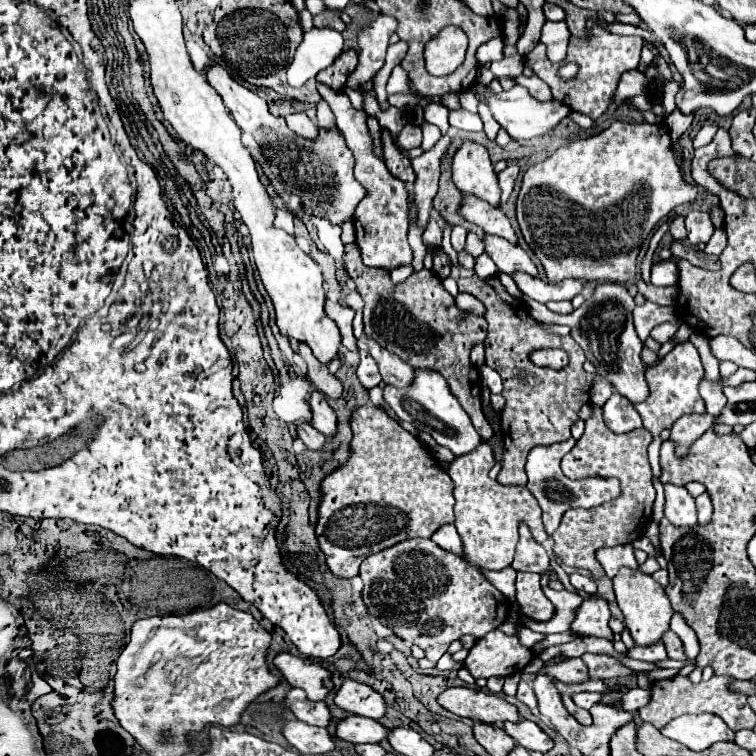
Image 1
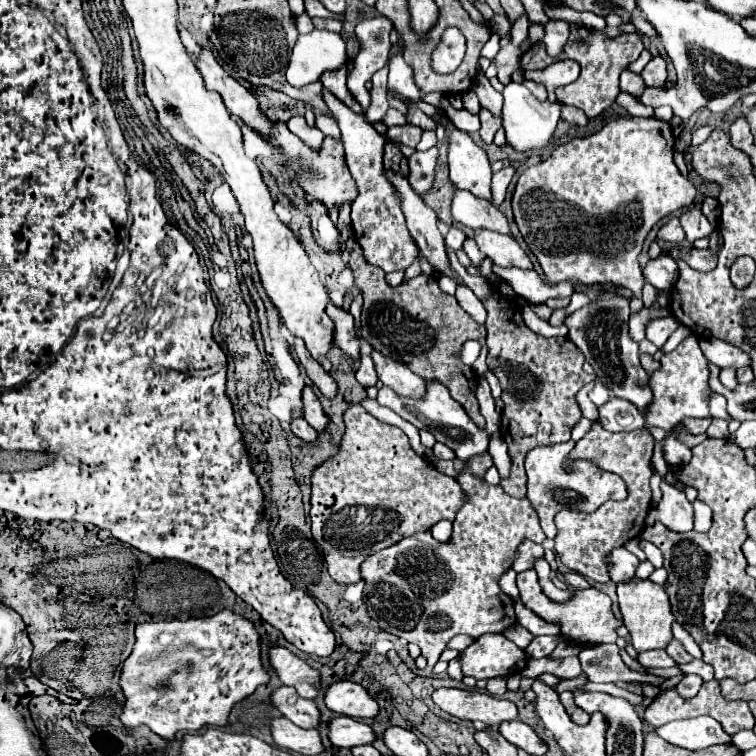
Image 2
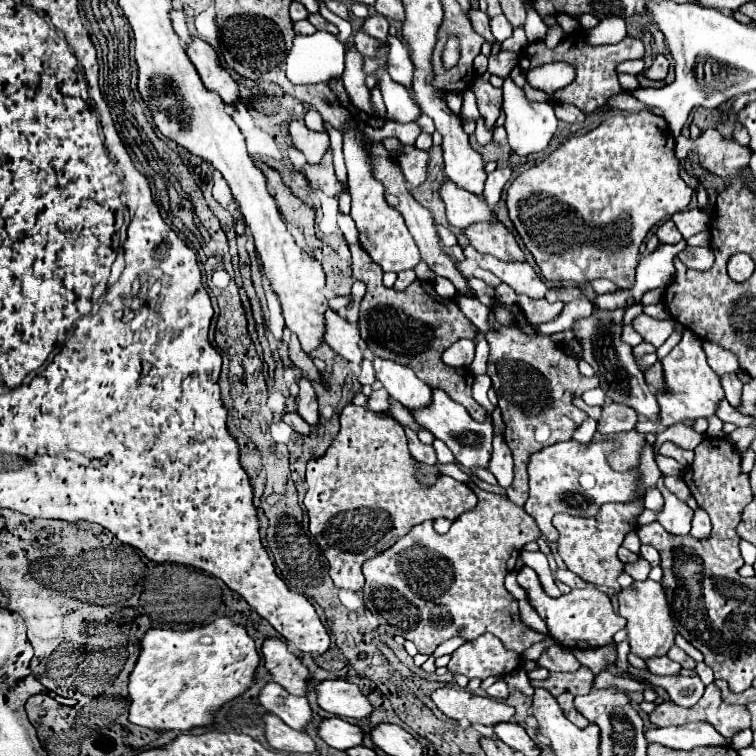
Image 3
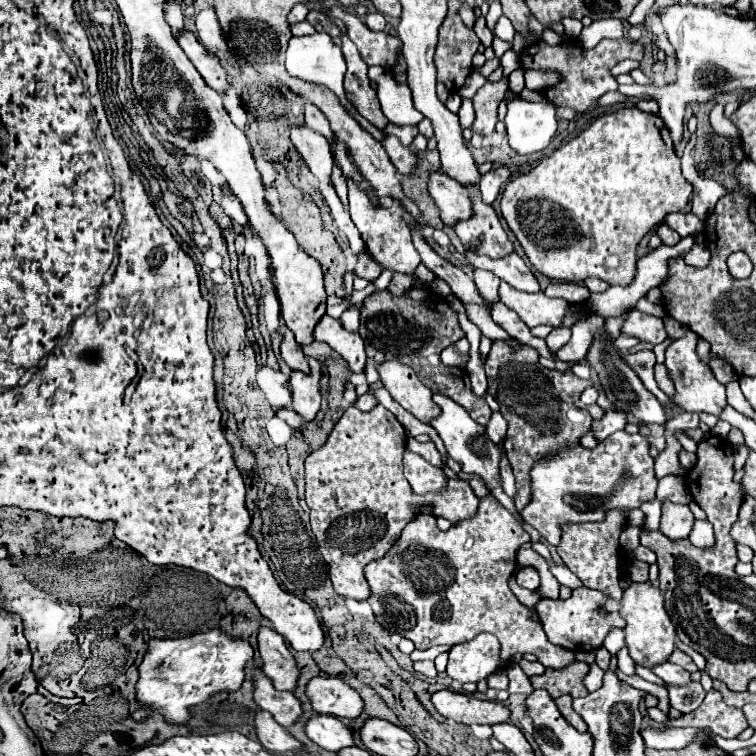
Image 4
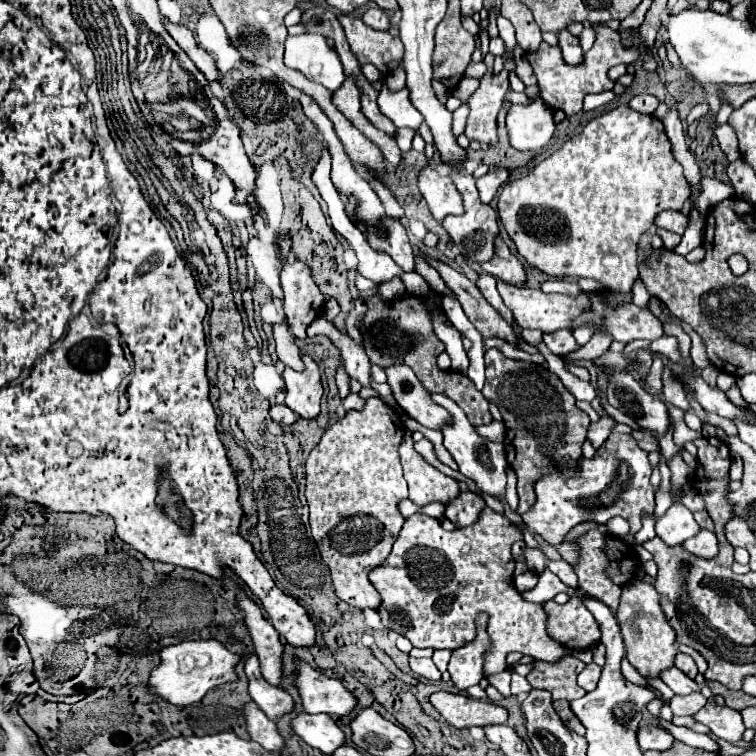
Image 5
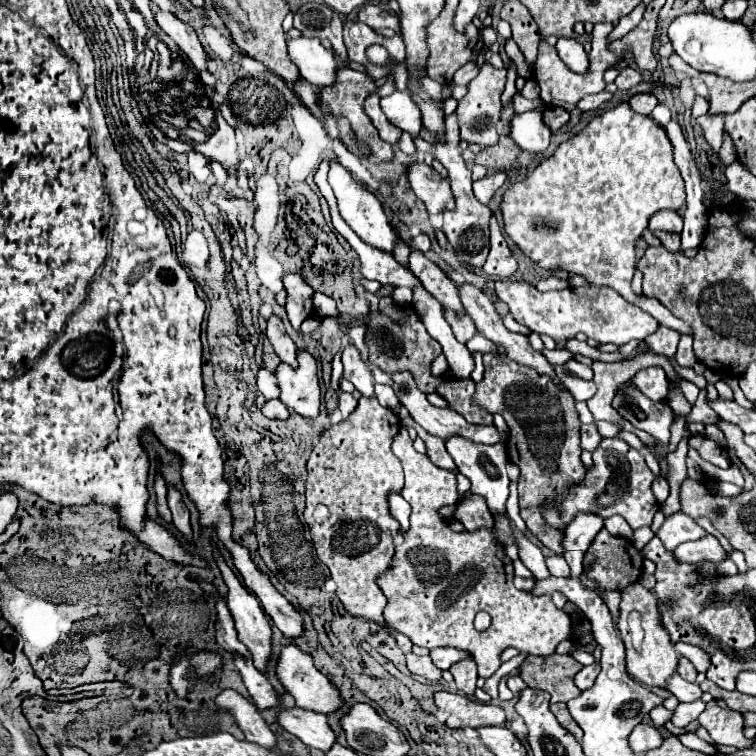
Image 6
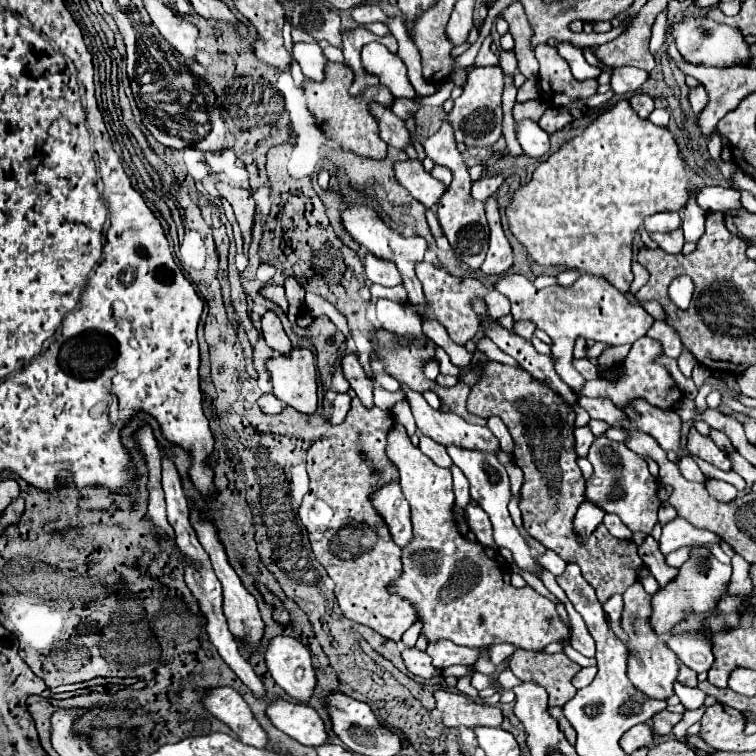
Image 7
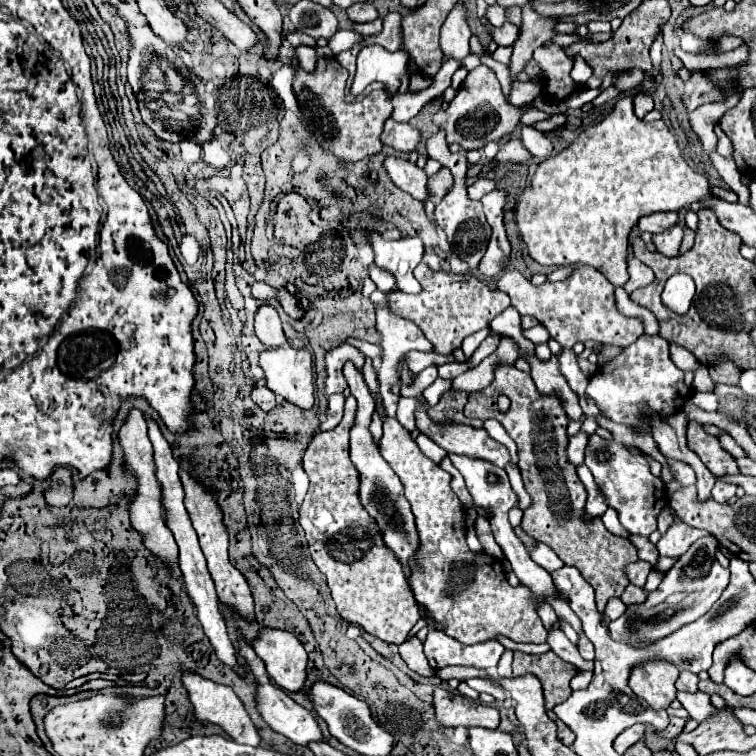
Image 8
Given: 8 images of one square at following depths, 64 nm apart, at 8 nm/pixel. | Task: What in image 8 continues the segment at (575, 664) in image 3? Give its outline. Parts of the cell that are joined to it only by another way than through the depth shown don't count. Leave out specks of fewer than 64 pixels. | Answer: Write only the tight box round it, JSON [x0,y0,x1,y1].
[376,408,548,644]

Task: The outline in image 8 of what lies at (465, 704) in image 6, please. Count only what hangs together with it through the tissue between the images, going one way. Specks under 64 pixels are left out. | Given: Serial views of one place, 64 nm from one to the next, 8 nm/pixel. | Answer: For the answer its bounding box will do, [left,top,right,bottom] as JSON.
[434,688,500,728]

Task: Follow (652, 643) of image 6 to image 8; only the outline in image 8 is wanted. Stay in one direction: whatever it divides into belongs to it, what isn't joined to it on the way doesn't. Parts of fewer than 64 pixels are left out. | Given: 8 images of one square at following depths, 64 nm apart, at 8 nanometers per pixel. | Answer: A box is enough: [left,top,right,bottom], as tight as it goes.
[622,584,678,708]

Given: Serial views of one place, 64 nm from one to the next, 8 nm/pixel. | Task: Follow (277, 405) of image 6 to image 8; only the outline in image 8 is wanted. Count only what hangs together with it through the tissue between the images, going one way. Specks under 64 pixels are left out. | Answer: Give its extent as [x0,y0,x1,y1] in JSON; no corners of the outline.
[252,388,278,412]

